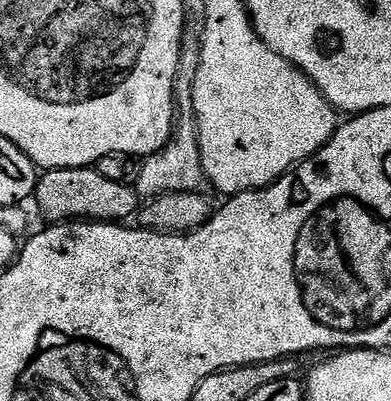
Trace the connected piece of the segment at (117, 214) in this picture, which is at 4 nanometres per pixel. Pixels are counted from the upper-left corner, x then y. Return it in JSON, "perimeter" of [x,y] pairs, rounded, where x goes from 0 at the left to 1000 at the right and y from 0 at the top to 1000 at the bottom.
{"perimeter":[[[248,419],[197,424],[125,424],[92,451],[84,504],[130,559],[184,549],[240,549],[248,554],[322,556],[348,541],[361,514],[355,481],[343,461],[299,459],[299,449],[276,449],[258,439]]]}

